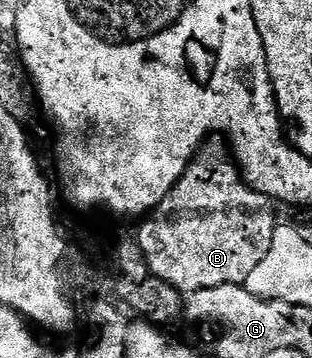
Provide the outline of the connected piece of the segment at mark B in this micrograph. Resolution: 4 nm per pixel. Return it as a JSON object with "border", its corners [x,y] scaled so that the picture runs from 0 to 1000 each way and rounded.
{"border":[[[660,391],[647,397],[641,419],[580,500],[548,525],[542,545],[449,623],[452,645],[433,676],[452,693],[452,712],[465,718],[481,768],[574,813],[766,799],[785,791],[804,760],[817,760],[817,749],[830,749],[830,726],[843,726],[843,715],[856,715],[869,693],[875,651],[894,628],[875,584],[881,575],[862,550],[804,528],[782,508],[724,399],[708,391]]]}

